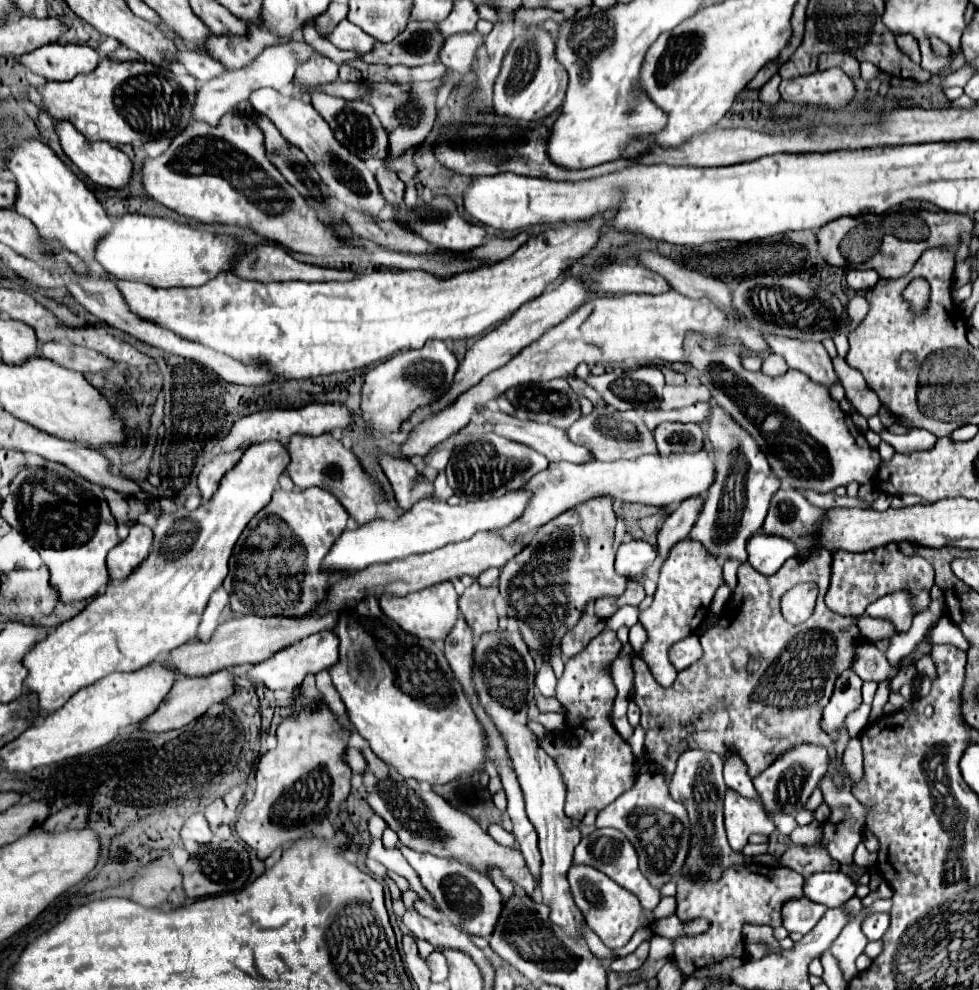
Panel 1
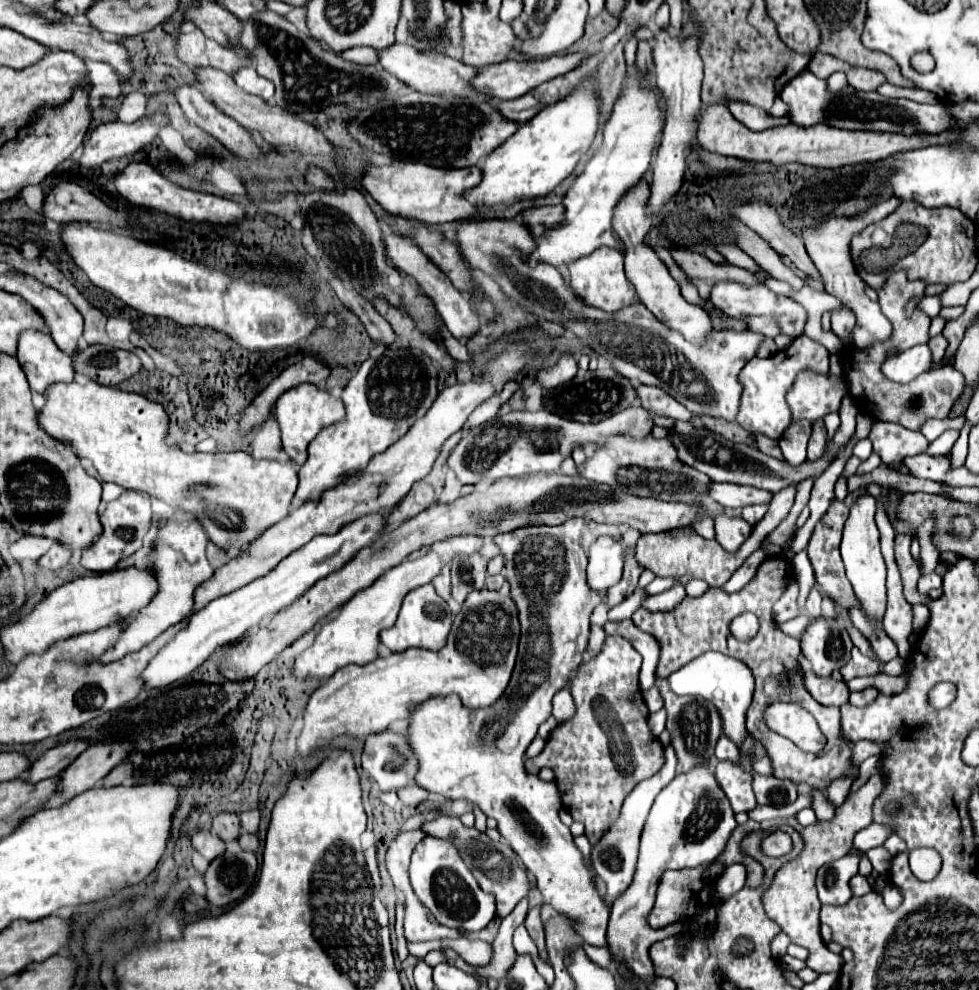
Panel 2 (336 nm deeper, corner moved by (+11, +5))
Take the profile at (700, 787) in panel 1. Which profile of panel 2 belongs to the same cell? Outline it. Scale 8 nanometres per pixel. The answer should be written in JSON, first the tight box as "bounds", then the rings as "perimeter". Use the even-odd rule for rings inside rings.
{"bounds":[655,675,723,771],"perimeter":[[[655,675],[655,685],[661,691],[661,697],[663,697],[663,703],[667,709],[667,729],[671,733],[671,743],[675,747],[675,753],[677,753],[677,759],[679,759],[683,771],[689,771],[691,767],[713,759],[715,743],[717,743],[719,735],[723,733],[721,717],[717,715],[717,707],[713,707],[713,703],[709,703],[707,699],[691,697],[691,695],[681,697],[681,695],[669,691],[669,683],[663,677]]]}

